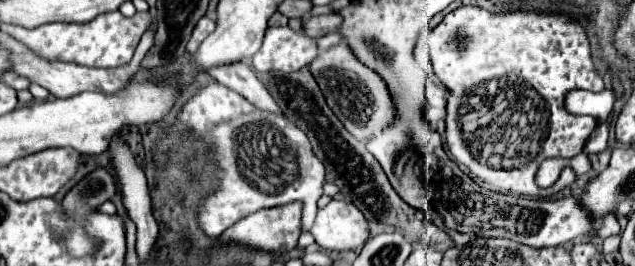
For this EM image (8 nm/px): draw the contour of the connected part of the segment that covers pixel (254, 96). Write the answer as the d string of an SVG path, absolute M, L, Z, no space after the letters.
M235 63L233 67L215 67L209 73L221 85L243 95L255 107L259 107L263 111L271 111L275 115L281 115L279 105L275 103L275 99L271 99L269 91L261 85L261 81L255 77L253 69L247 63Z

